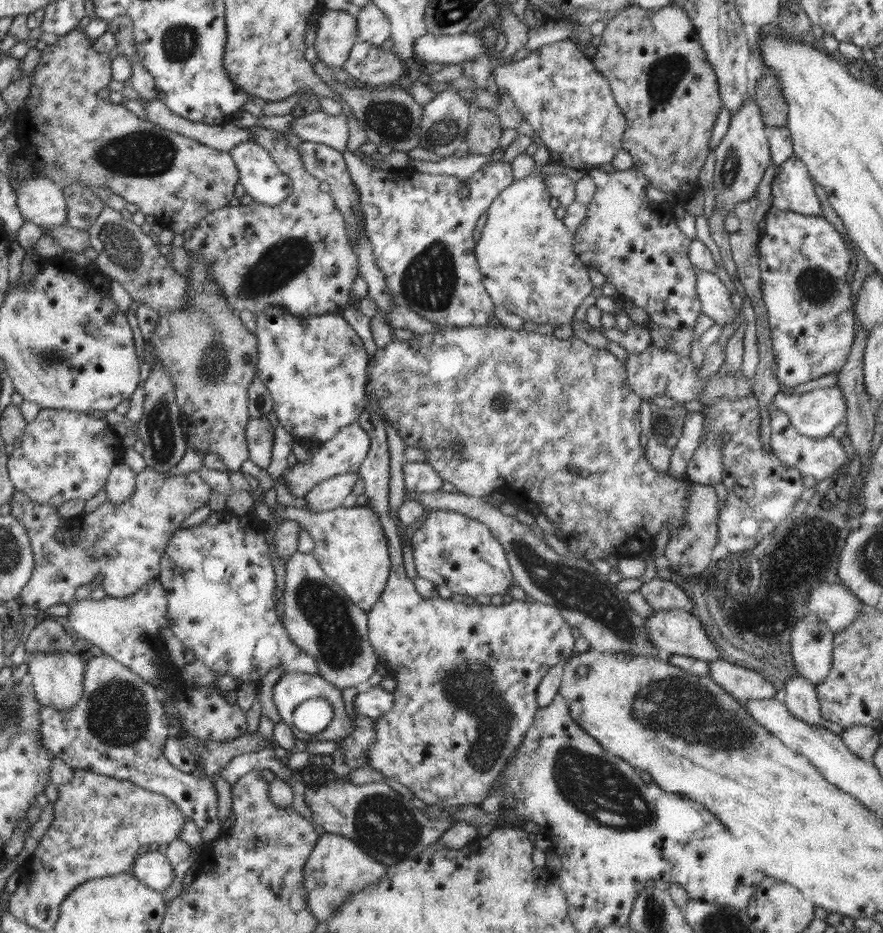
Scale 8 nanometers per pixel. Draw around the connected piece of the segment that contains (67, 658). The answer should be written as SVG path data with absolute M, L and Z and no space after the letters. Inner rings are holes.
M32 653L25 657L27 673L32 676L35 697L41 706L51 706L56 710L70 710L78 704L83 693L83 678L86 664L78 655L61 653Z

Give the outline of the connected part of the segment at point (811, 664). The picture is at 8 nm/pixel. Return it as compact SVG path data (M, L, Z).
M813 616L796 622L790 634L790 650L799 675L814 684L826 678L831 669L833 637L826 622Z

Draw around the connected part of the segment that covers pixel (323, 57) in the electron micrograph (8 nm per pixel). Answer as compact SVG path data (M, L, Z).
M322 9L314 26L314 48L319 60L335 70L344 70L345 62L354 44L358 42L358 24L354 10Z

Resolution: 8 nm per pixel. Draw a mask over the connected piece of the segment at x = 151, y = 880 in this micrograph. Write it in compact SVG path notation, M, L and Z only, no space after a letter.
M146 851L137 855L129 872L152 890L163 892L174 880L175 872L166 855L160 851Z

